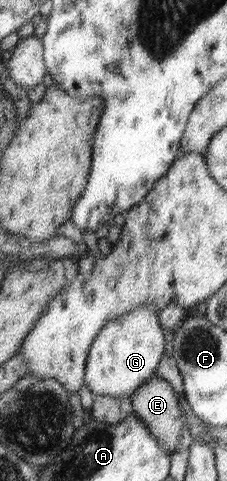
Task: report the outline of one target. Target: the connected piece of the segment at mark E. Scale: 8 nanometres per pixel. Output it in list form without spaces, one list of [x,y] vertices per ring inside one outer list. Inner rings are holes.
[[[154,377],[131,397],[133,413],[141,419],[163,449],[173,455],[181,443],[184,415],[175,387],[163,377]]]

